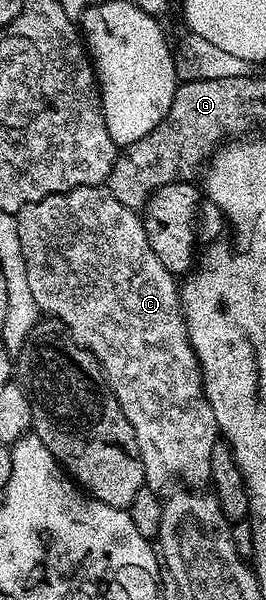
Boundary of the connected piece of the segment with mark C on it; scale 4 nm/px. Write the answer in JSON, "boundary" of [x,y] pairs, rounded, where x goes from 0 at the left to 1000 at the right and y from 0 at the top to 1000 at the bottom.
{"boundary":[[[398,308],[293,310],[256,323],[169,327],[150,337],[79,347],[64,358],[64,393],[79,393],[79,422],[94,425],[94,460],[109,460],[109,482],[124,485],[124,500],[139,500],[139,513],[165,525],[222,535],[293,577],[331,583],[368,600],[402,642],[417,645],[455,687],[485,700],[508,722],[523,758],[538,768],[541,798],[568,805],[643,803],[654,797],[677,797],[688,802],[677,805],[718,813],[744,812],[752,808],[744,803],[774,805],[793,795],[793,755],[827,728],[823,708],[763,652],[763,623],[748,617],[748,602],[703,558],[703,533],[688,528],[688,512],[673,508],[673,477],[662,458],[635,455],[620,440],[605,440],[590,420],[575,420],[545,393],[534,362],[511,352],[470,347],[470,340],[440,333],[440,327],[402,318]]]}

